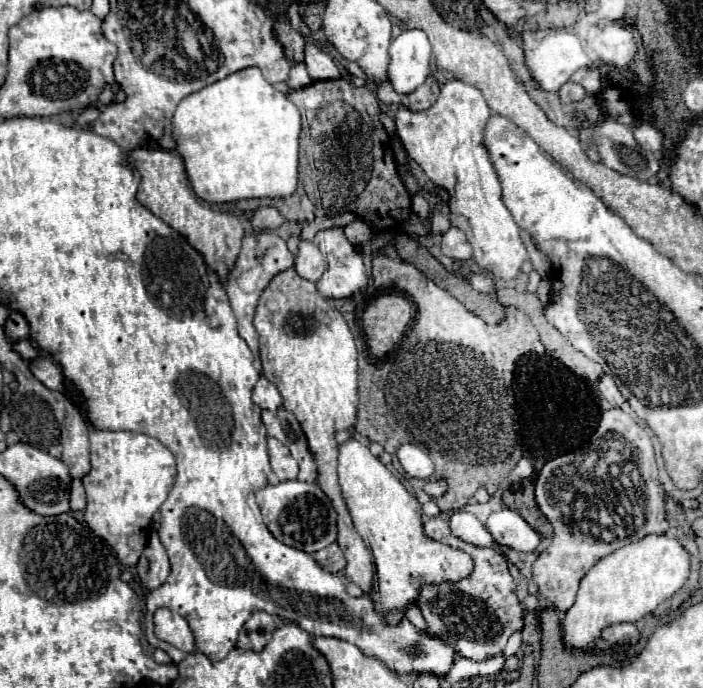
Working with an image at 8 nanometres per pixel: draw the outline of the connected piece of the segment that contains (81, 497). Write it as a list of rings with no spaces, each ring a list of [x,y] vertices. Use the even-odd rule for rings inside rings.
[[[80,479],[72,481],[72,493],[70,493],[70,507],[72,511],[82,511],[86,507],[86,495],[84,495],[84,485]]]

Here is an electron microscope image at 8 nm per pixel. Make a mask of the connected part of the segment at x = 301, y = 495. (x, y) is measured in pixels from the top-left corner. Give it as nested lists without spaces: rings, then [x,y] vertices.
[[[294,479],[278,485],[266,485],[256,491],[256,501],[262,509],[266,527],[278,541],[306,553],[316,553],[336,541],[338,513],[334,511],[328,495],[316,483],[302,483]]]

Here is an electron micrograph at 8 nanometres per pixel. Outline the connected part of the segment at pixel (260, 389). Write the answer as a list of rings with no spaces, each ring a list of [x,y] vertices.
[[[266,377],[258,379],[258,383],[252,391],[252,401],[260,409],[268,409],[268,411],[278,411],[282,407],[282,397],[280,397],[278,389]]]

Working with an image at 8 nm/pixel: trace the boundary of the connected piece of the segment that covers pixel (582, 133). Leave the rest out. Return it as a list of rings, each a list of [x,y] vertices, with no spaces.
[[[606,119],[602,125],[596,123],[594,127],[584,123],[582,129],[578,131],[578,139],[582,143],[598,145],[602,163],[606,167],[622,173],[622,175],[628,175],[628,177],[634,177],[634,179],[640,179],[640,181],[650,181],[654,177],[658,177],[658,173],[660,173],[660,159],[650,151],[642,151],[642,147],[638,147],[638,143],[634,143],[632,131],[628,127],[612,121],[612,119]]]

